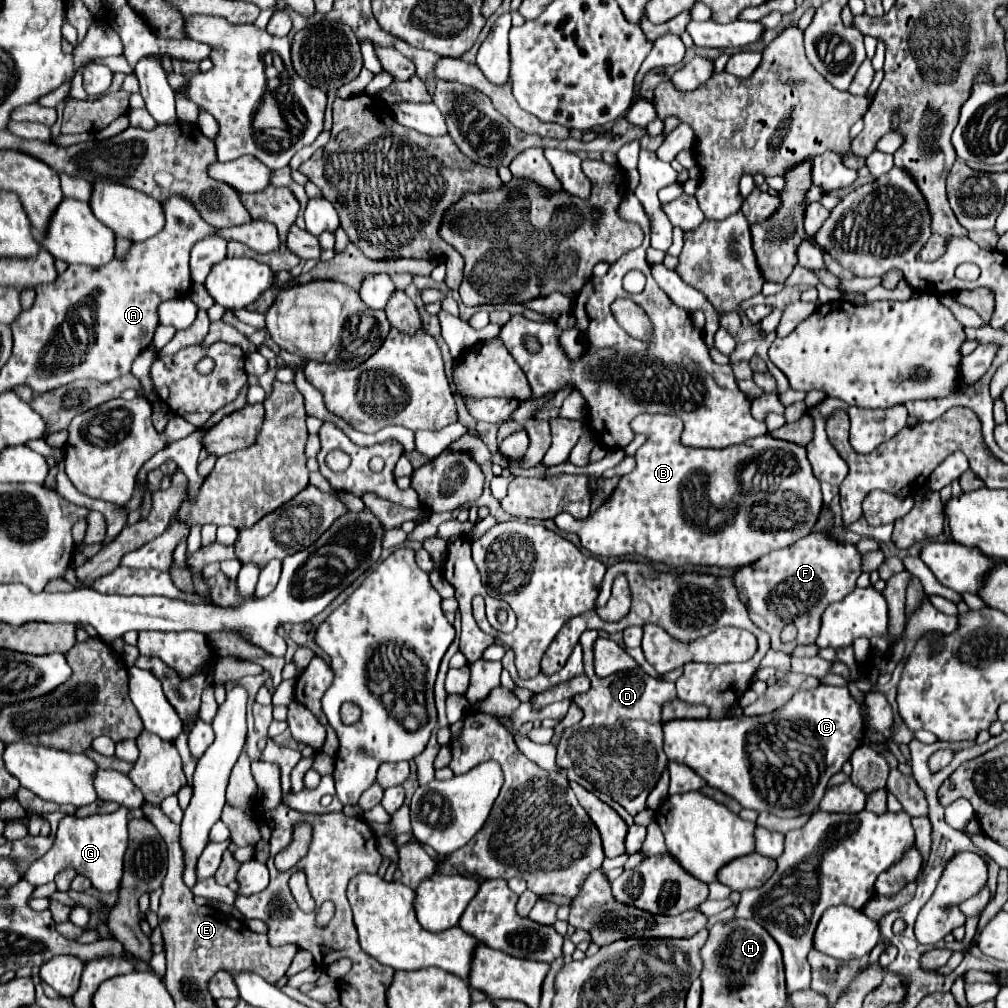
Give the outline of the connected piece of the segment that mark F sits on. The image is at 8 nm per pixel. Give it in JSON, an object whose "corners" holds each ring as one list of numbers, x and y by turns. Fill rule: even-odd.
{"corners":[[811,532,791,546,763,556,761,560,757,560,757,564,741,568,733,576,733,580,741,600,747,604,751,620,755,620,765,632,769,632,771,648,791,654,795,646,815,642,819,634,821,614,829,604,843,600,851,590,855,590,859,574,861,554,853,544,837,544,823,532],[787,622,793,622,799,634,793,642,783,644,779,634]]}

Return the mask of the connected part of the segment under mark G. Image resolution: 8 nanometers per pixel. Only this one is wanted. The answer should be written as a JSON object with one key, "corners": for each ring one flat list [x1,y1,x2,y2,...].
{"corners":[[119,808,113,814,93,814,87,818,77,816,61,818,53,848,27,868,25,880,31,882,33,886,41,886,51,882,61,868,75,868,79,874,87,876,97,890,101,892,117,890,123,876,123,854,127,850,127,822,129,822,127,808]]}

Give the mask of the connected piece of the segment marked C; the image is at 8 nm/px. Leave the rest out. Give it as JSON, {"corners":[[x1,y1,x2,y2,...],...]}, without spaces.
{"corners":[[817,686,813,690,803,690,803,692,795,692,795,696,791,696,791,700,777,708,775,712,763,714,763,716,741,716,741,718,723,718,723,720,671,720,671,722,663,722,663,750,667,754,667,758,671,762,677,764,687,764,689,768,693,768,709,786,723,790,725,794,733,796,743,808,751,808,757,812,771,812,779,818,793,818,793,816,801,816,801,814,811,814,819,808,819,802,825,794,827,782,833,774,841,772,843,764,851,758,851,754,855,752,855,748,859,748,859,744,863,744,863,718,861,718,861,704,849,694,849,690,845,686]]}

